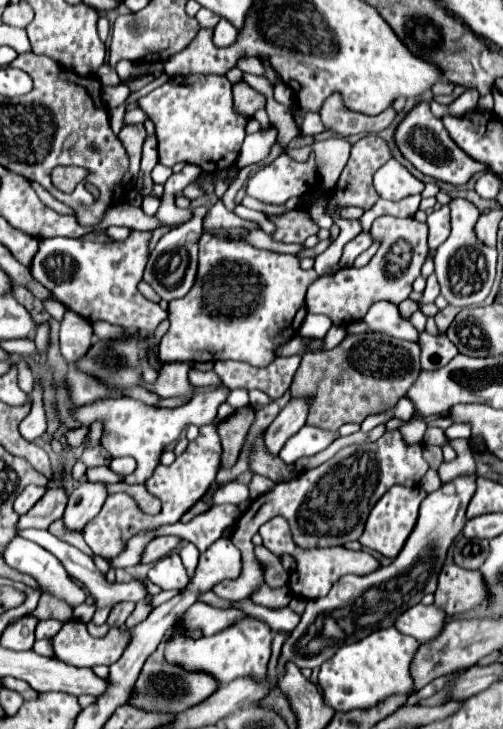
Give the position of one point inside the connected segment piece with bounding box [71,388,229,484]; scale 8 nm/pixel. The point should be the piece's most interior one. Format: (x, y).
(130, 428)

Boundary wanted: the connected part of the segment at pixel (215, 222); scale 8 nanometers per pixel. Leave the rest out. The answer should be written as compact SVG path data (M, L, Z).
M221 198L219 201L203 218L203 230L205 232L211 232L211 230L219 230L219 228L237 228L237 226L245 226L245 228L253 228L257 226L255 222L247 222L247 220L241 220L239 216L235 216L233 212L225 210Z

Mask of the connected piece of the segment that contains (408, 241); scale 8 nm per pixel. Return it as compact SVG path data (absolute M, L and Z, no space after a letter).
M379 216L371 226L373 242L379 242L377 254L363 268L339 268L333 276L321 276L307 290L307 310L311 314L325 314L335 326L347 326L363 320L369 306L377 300L389 300L393 304L403 302L411 294L413 280L421 274L429 246L427 224L415 218Z

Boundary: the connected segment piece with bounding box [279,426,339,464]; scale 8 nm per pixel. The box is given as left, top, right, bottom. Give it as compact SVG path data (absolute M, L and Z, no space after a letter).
M303 426L295 436L287 440L279 452L279 458L285 464L295 464L299 458L315 456L317 452L325 450L335 438L339 438L339 432L325 432L315 426Z

